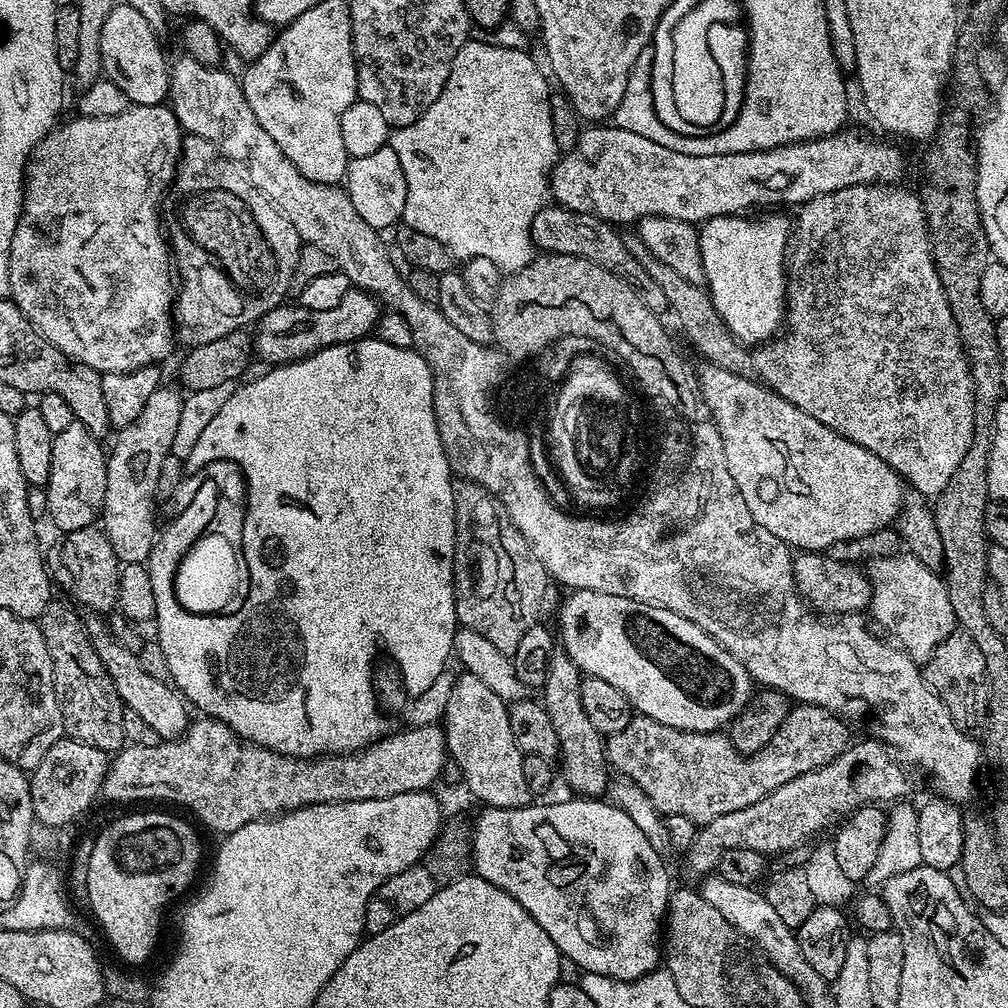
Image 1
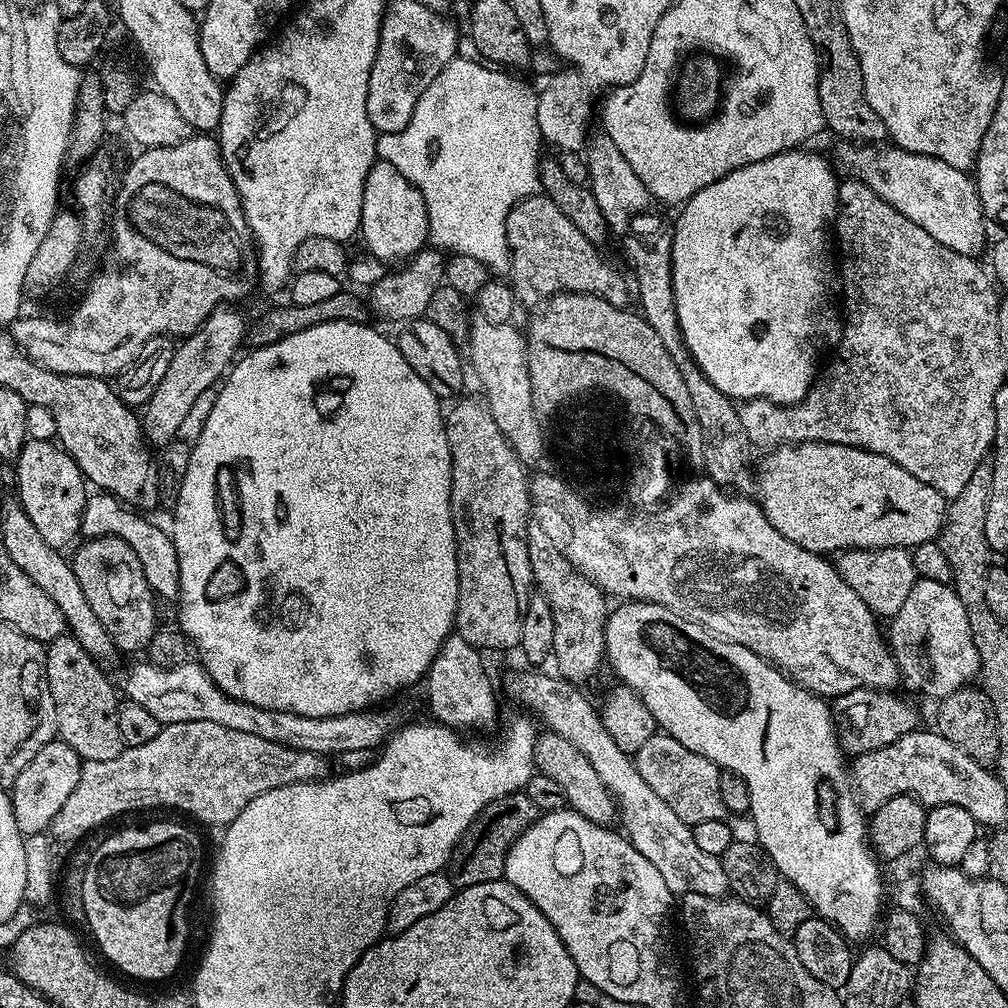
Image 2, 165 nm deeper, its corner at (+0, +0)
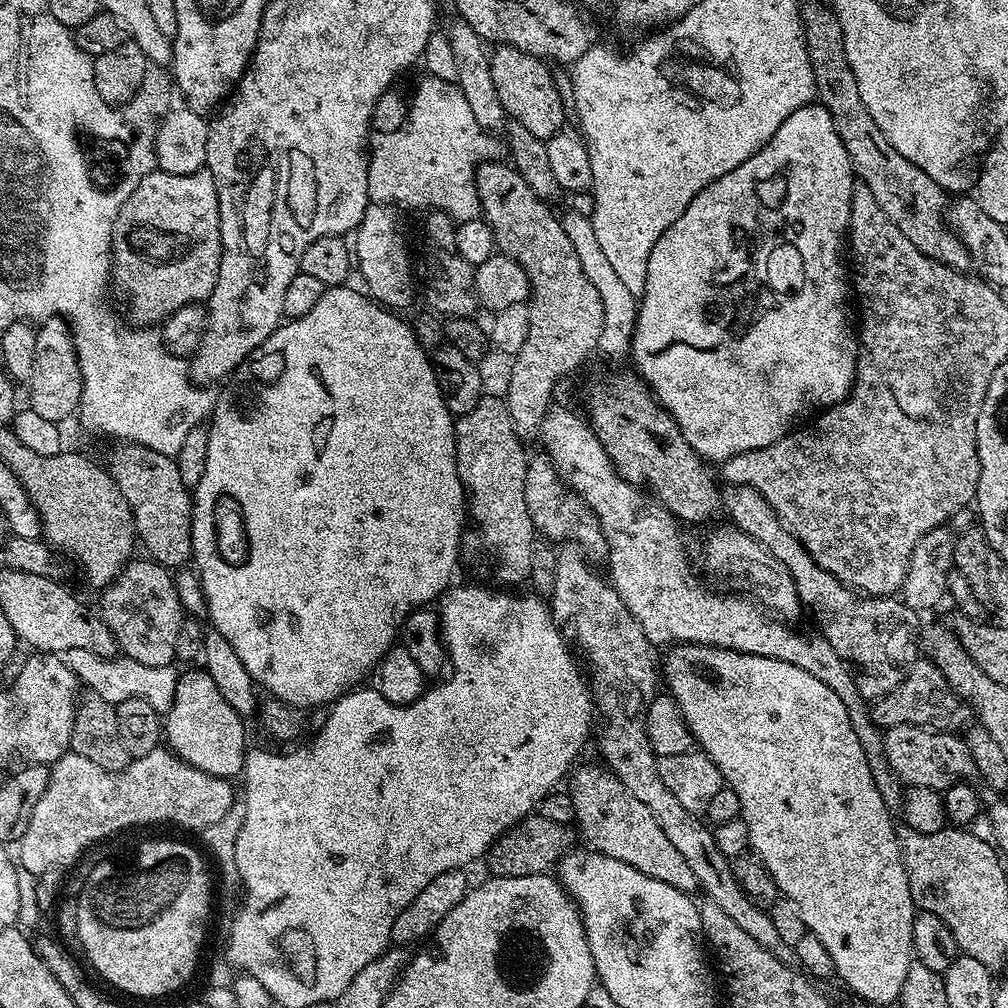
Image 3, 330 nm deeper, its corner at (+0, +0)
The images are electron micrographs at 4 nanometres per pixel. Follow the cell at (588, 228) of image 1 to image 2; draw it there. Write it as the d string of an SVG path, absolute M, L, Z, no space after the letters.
M546 195L528 196L514 205L506 218L506 238L508 248L516 248L516 272L508 272L508 280L519 305L536 308L563 291L590 292L615 308L631 305L632 290L623 276L599 256L598 248Z

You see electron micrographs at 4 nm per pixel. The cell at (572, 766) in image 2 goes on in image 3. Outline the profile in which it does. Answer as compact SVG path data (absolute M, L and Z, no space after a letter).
M577 767L570 776L572 812L580 823L579 835L588 839L587 847L593 852L618 858L618 862L626 862L626 866L634 866L634 870L642 870L642 874L650 874L650 878L658 878L678 890L695 893L698 885L694 870L686 866L686 858L678 854L678 849L670 846L670 838L666 838L662 826L658 826L654 814L650 814L649 808L639 798L634 798L607 767L599 767Z

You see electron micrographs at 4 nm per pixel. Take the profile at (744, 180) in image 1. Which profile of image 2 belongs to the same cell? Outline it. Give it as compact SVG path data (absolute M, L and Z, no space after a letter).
M844 142L839 146L841 148L837 150L836 156L842 167L852 168L851 179L860 180L870 186L870 190L874 190L878 198L910 218L914 226L922 226L922 230L926 230L926 234L930 234L934 242L942 242L942 246L973 258L979 257L983 248L985 251L990 240L987 228L989 225L986 223L984 208L980 205L980 192L976 188L976 181L965 169L950 166L947 162L942 162L942 158L930 158L926 154L916 154L895 146L877 146L872 142Z

